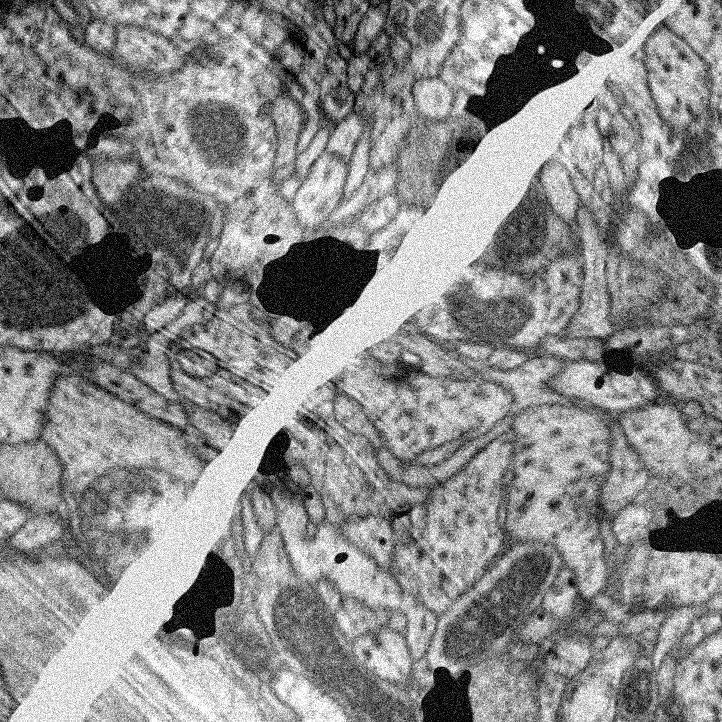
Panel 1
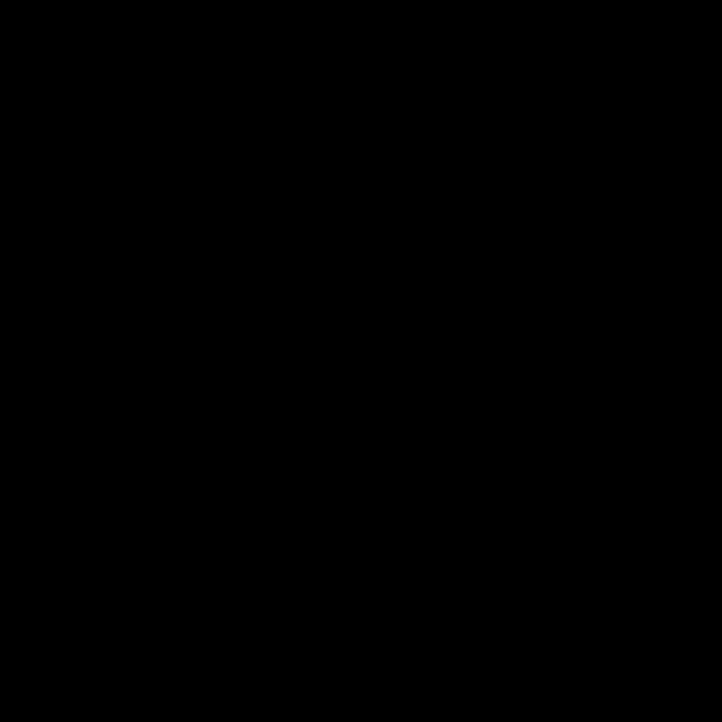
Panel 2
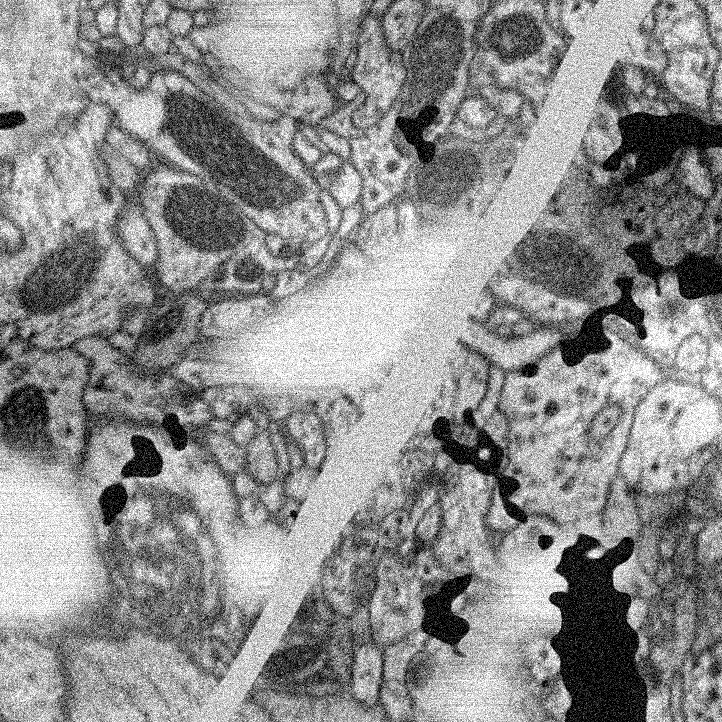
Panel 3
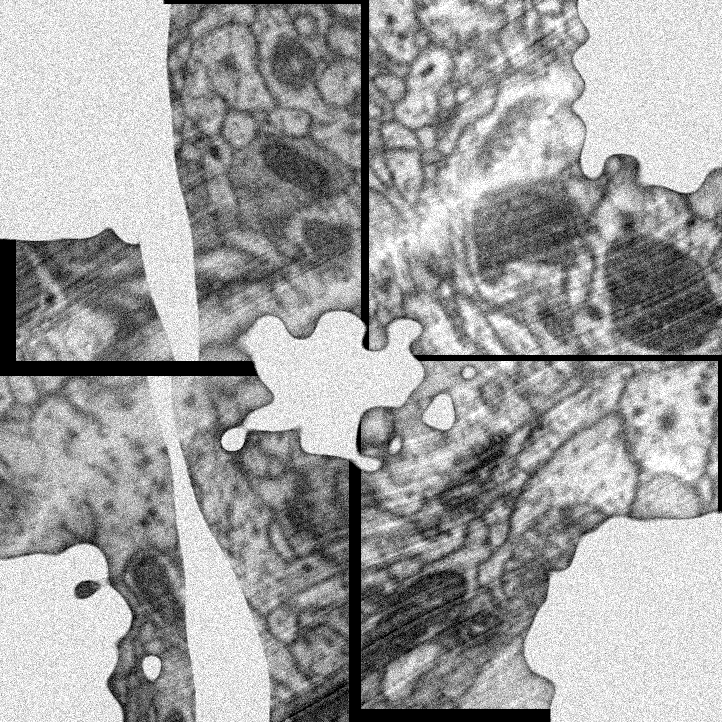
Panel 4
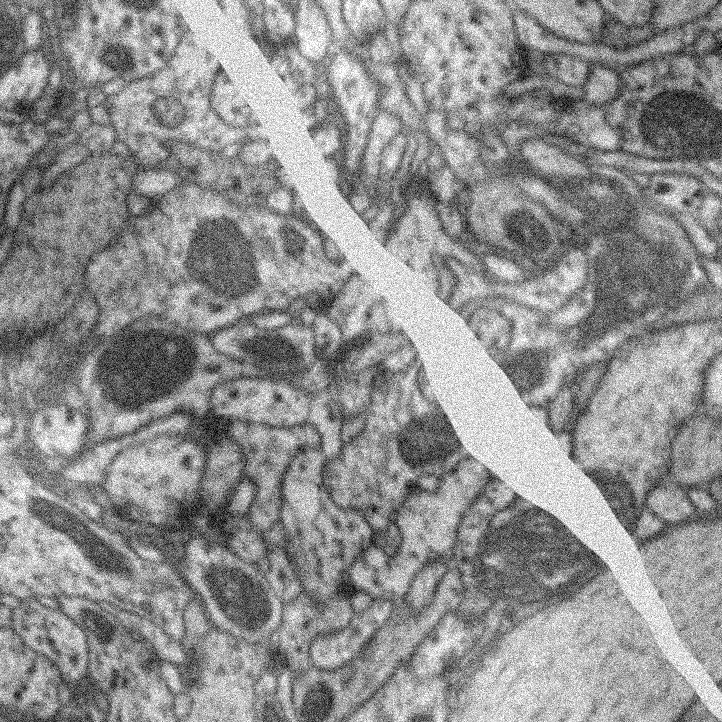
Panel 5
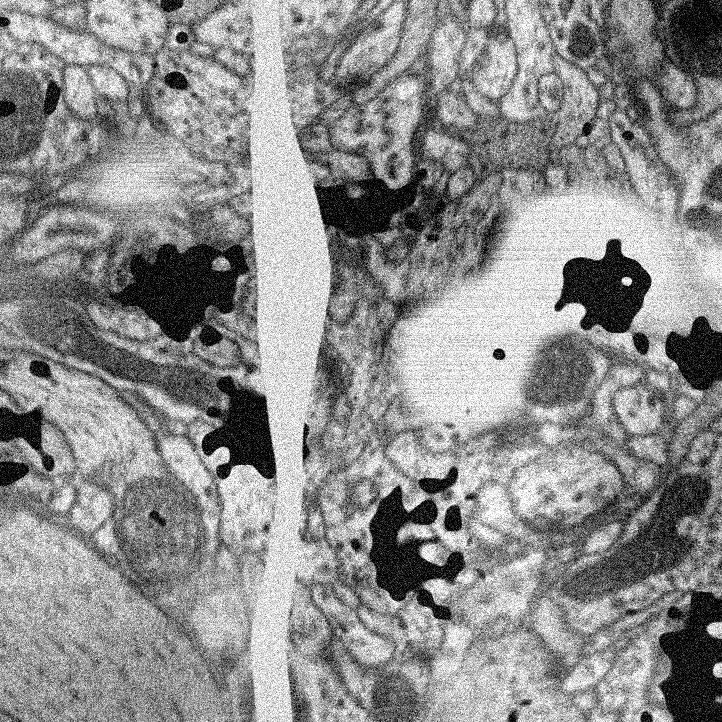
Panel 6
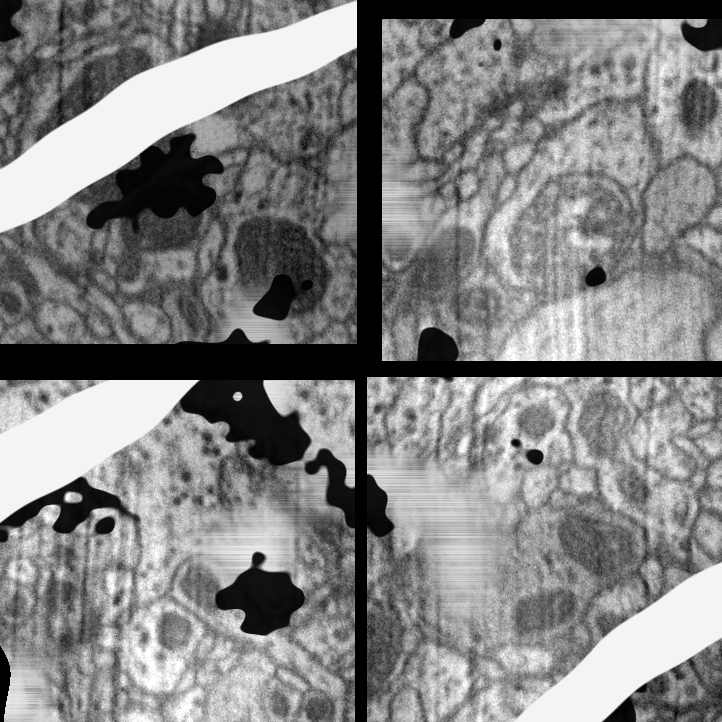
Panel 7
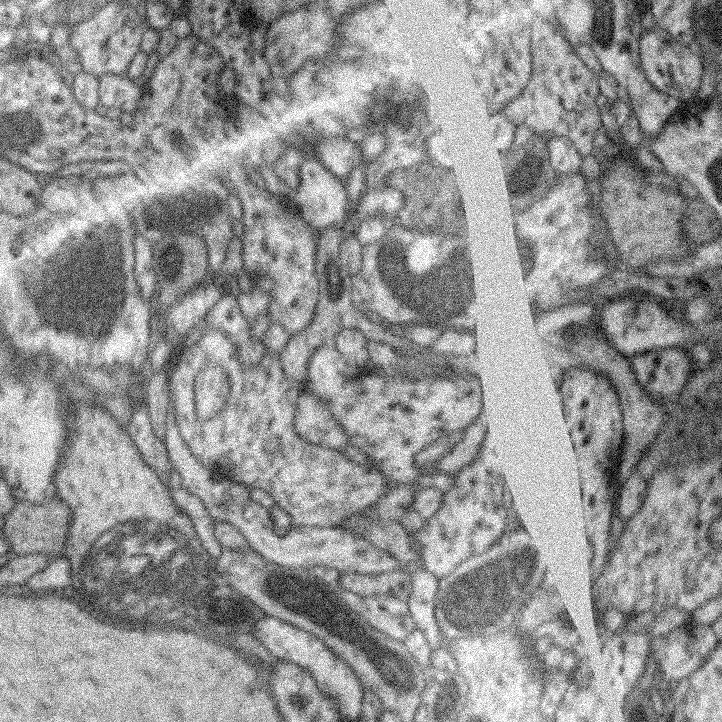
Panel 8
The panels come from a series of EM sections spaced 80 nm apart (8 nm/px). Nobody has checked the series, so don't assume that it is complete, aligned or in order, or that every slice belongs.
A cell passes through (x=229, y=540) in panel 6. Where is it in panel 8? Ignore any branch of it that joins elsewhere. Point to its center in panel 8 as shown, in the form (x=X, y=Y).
(x=309, y=547)

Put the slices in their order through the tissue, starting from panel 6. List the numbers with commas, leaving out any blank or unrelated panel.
6, 5, 8, 1, 4, 7, 3

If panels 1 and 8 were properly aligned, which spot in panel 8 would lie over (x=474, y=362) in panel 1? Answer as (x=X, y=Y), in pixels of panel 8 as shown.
(x=432, y=345)

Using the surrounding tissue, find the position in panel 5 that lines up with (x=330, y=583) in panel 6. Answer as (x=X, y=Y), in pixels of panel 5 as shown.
(x=372, y=595)

